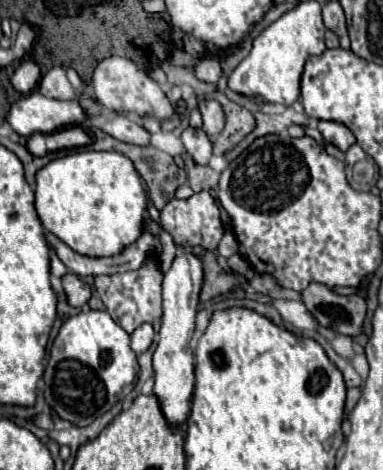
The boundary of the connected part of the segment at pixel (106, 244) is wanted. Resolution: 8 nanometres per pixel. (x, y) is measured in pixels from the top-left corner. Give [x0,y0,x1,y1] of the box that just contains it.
[35,151,147,255]

